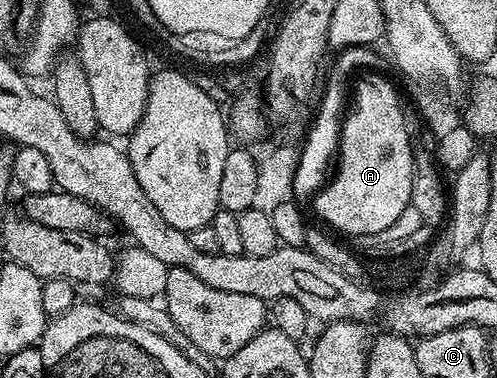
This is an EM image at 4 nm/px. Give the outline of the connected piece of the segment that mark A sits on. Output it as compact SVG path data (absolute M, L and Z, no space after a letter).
M383 75L362 76L365 78L354 89L352 86L351 108L343 117L335 172L311 201L314 211L330 225L328 226L330 230L338 229L333 230L338 234L349 233L350 238L387 231L387 227L391 227L391 223L395 223L395 219L399 219L399 215L403 215L403 211L410 208L409 200L415 176L413 167L415 145L407 127L404 126L404 115L400 109L402 98L397 95L396 87L387 78L379 76Z

